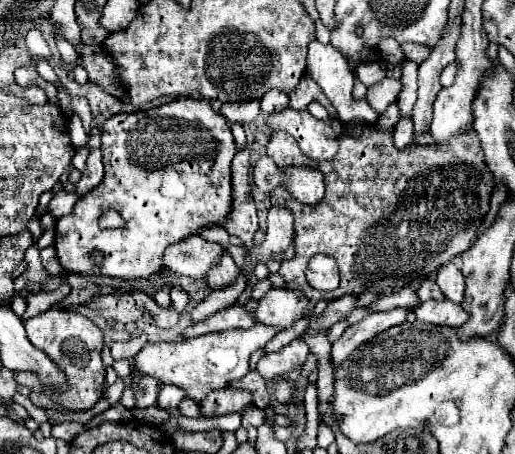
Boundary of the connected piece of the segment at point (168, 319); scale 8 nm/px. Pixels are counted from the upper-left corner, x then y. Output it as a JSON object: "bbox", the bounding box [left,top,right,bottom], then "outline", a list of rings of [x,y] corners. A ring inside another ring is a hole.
{"bbox":[144,305,180,329],"outline":[[[172,305],[168,309],[156,307],[156,309],[144,309],[144,311],[148,311],[154,317],[154,321],[158,323],[158,327],[162,327],[162,329],[174,327],[178,323],[178,319],[180,319],[180,313]]]}

